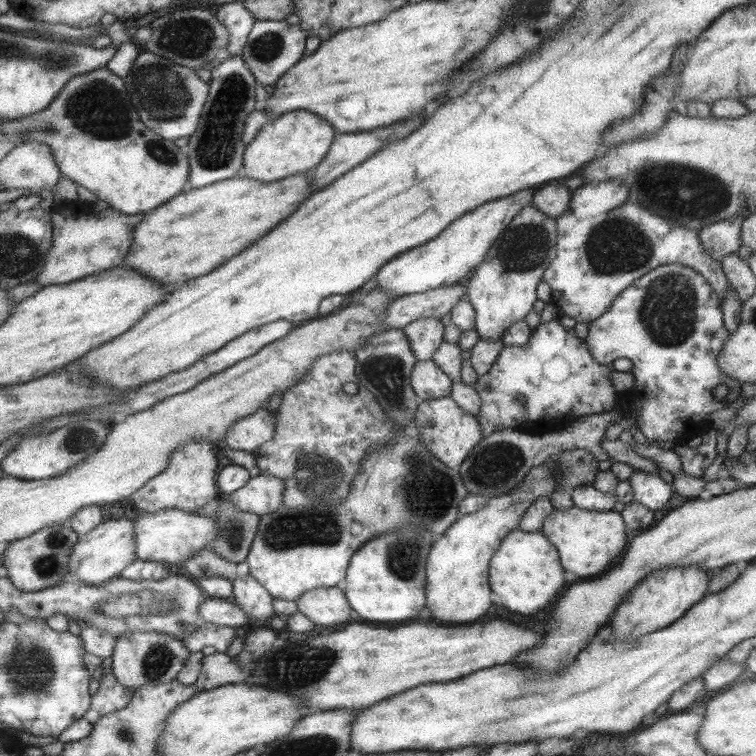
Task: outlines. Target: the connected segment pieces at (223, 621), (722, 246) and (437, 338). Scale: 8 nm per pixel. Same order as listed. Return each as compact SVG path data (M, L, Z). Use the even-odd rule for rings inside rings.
M211 597L202 604L200 610L207 624L228 627L250 624L251 615L234 599Z
M735 216L724 220L713 222L698 231L702 245L714 259L722 262L724 256L737 253L742 246L742 222L744 217Z
M436 317L420 318L404 328L418 361L433 359L436 349L444 341L444 324Z

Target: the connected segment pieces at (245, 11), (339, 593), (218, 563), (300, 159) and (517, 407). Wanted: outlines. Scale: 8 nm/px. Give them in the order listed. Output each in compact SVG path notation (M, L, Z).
M244 1L222 5L218 16L219 20L226 24L232 32L230 54L242 55L259 20Z
M344 585L308 591L299 600L299 605L303 614L322 626L346 624L354 616L353 606Z
M211 548L198 552L184 566L188 568L188 572L200 579L224 577L234 582L238 579L236 562L223 558L215 549Z
M308 110L292 112L284 118L276 117L263 128L259 138L248 145L245 158L247 177L270 183L316 171L331 152L338 135L338 130L328 120Z
M559 319L541 322L533 329L528 342L524 345L505 345L492 368L477 378L475 389L482 400L482 408L477 419L482 430L492 428L493 432L498 432L500 429L514 429L521 425L534 424L543 433L567 426L570 421L582 416L611 411L614 406L622 406L619 402L620 394L610 379L612 370L612 364L600 364L592 357L588 343L576 335L574 328L567 329Z

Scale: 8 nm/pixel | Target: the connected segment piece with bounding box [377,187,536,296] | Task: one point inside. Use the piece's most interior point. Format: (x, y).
(452, 257)

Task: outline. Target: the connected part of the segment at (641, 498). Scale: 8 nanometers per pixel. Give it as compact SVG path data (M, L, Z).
M634 469L629 483L633 489L635 501L652 511L662 510L672 497L670 484L667 484L659 474Z

